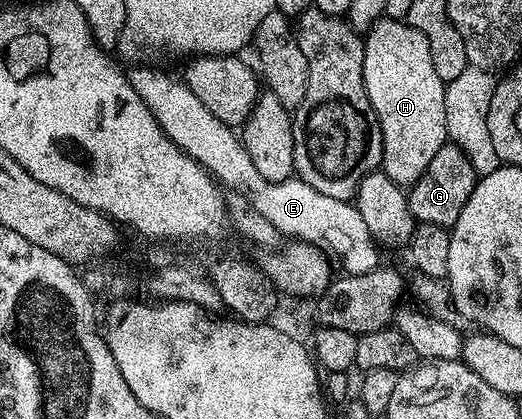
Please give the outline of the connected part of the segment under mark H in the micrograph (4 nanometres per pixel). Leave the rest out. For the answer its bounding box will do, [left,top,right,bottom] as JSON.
[362,17,448,189]

